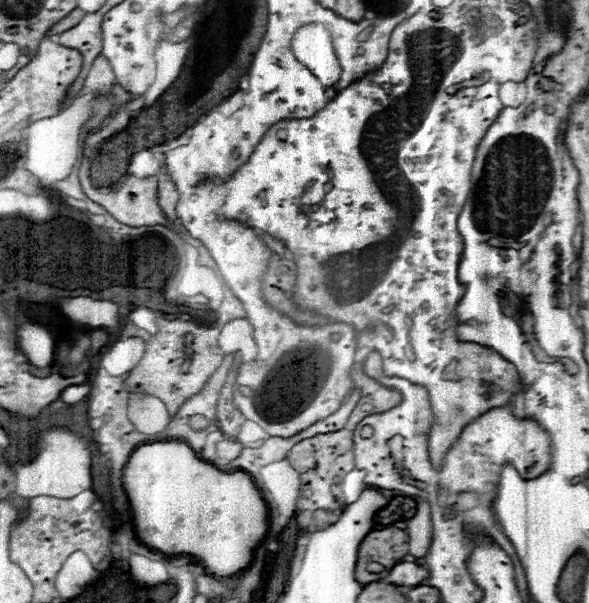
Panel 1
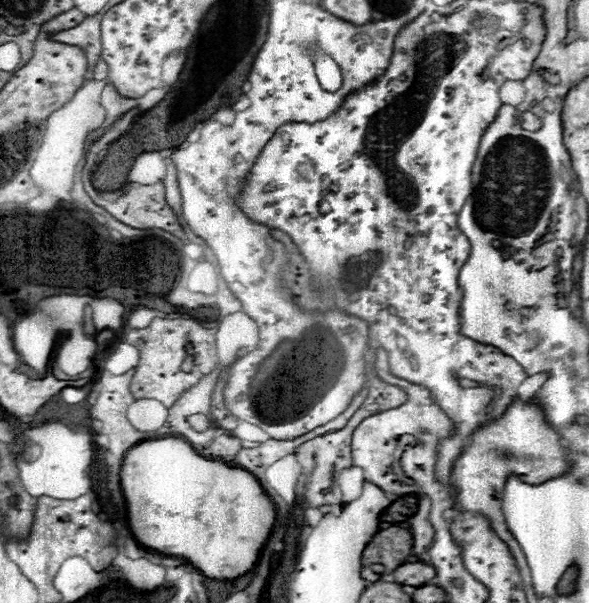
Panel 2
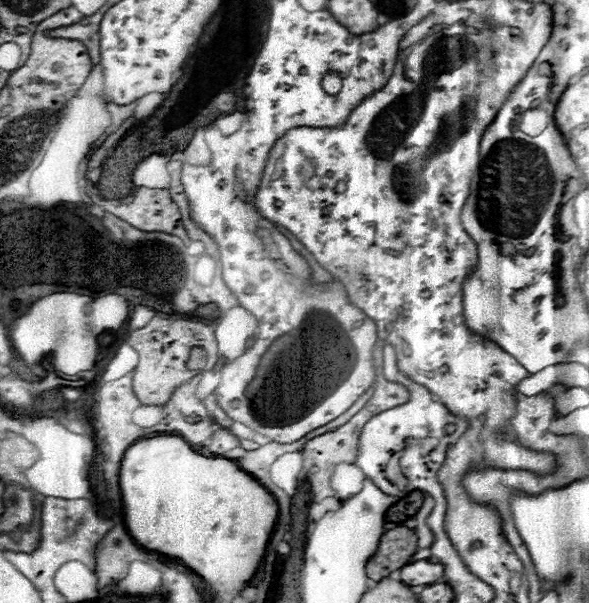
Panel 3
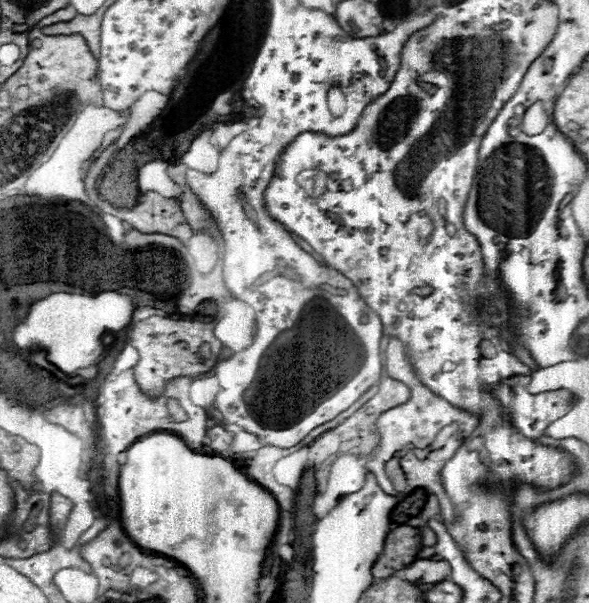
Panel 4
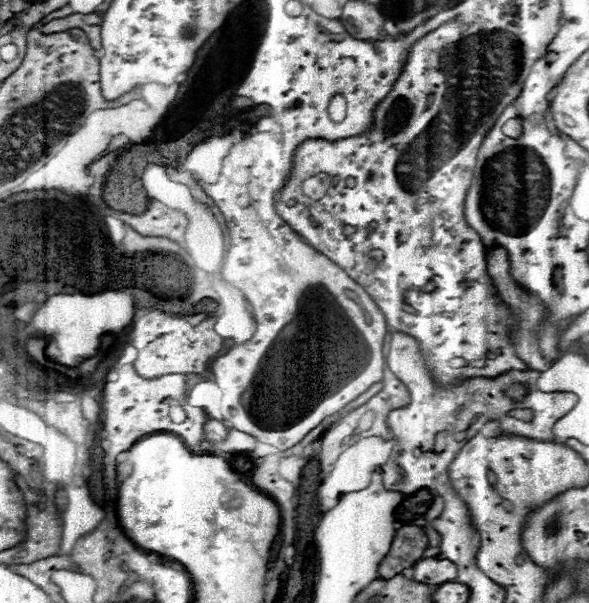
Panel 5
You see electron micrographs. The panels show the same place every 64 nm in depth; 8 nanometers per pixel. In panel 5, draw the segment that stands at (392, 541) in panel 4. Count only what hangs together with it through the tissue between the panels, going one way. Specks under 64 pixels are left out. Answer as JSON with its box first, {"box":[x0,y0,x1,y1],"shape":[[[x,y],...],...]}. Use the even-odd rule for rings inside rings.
{"box":[378,526,428,578],"shape":[[[402,526],[396,530],[390,552],[378,566],[380,578],[392,578],[400,574],[404,568],[414,566],[422,552],[428,548],[428,538],[420,526]]]}

